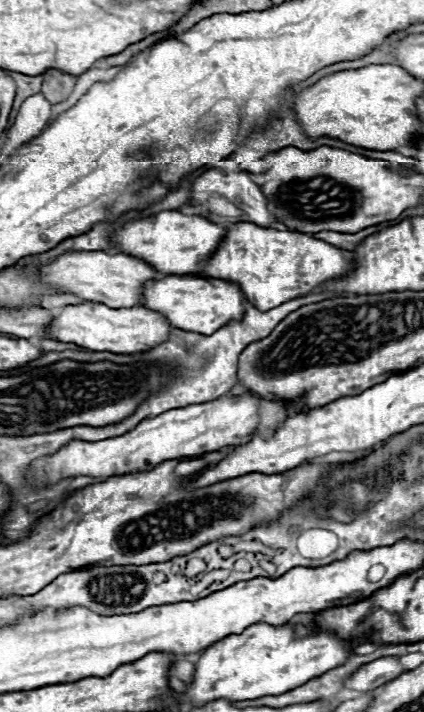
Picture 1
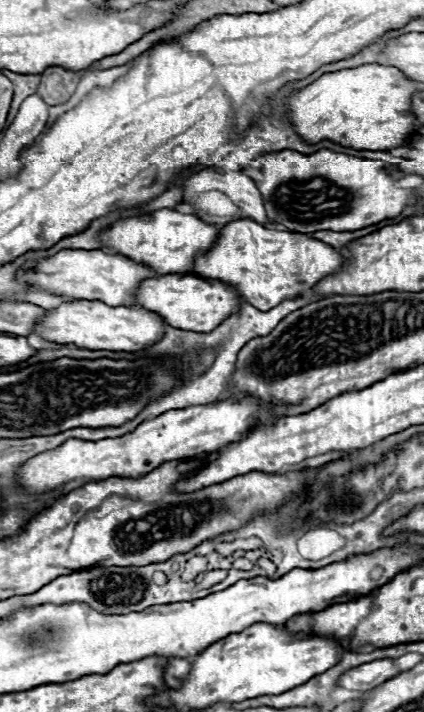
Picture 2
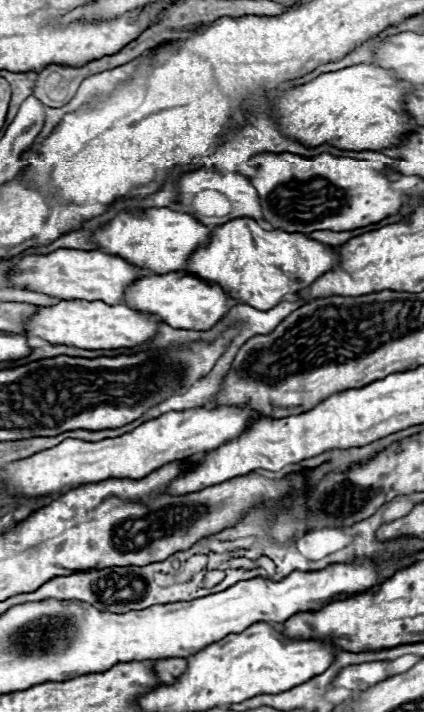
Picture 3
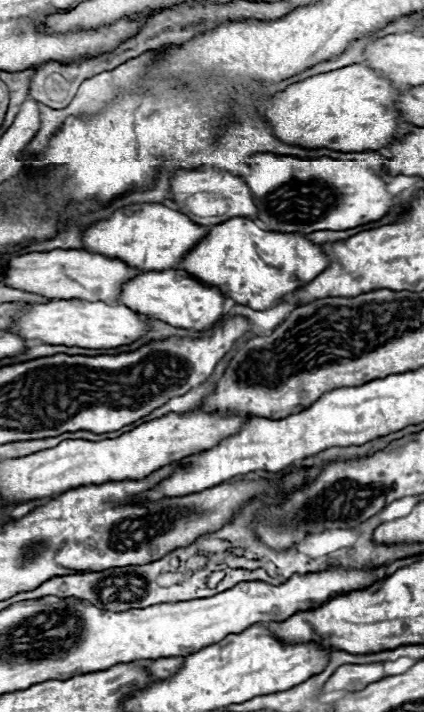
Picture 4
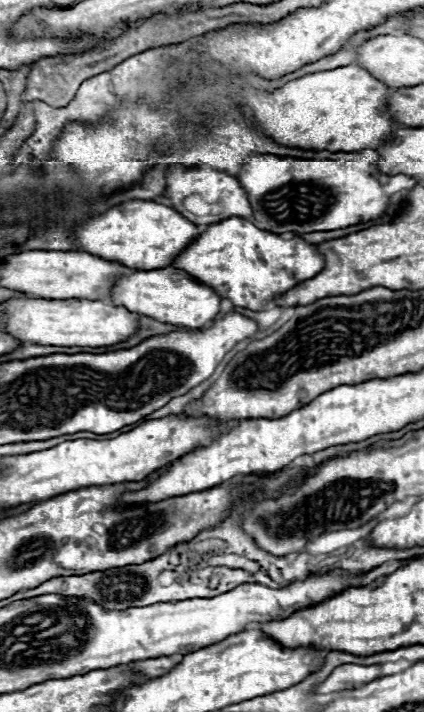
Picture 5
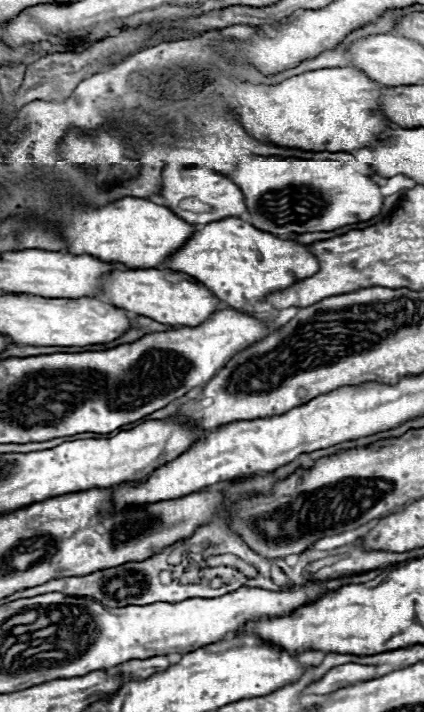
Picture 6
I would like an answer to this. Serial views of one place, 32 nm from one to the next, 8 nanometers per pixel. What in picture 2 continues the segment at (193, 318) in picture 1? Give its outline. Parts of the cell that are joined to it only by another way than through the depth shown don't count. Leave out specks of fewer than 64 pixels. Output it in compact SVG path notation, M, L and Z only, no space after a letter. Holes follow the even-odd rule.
M164 274L158 278L146 278L138 284L134 292L134 306L156 312L170 326L180 330L212 332L224 318L238 310L240 298L232 288L224 286L218 280L204 280L194 274Z

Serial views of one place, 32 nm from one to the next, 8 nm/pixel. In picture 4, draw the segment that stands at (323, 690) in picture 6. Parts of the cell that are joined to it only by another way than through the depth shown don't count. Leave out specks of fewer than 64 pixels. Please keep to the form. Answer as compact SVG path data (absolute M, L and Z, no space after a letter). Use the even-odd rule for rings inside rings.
M344 664L336 668L336 672L328 678L322 692L332 690L362 690L370 682L378 682L378 678L384 678L384 664Z

